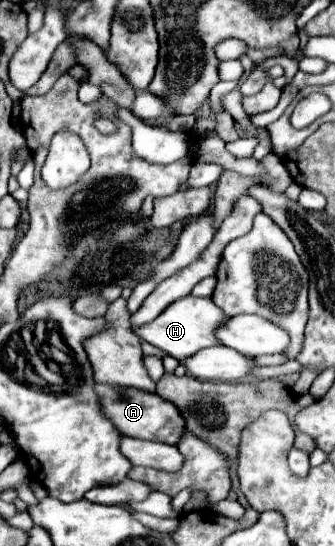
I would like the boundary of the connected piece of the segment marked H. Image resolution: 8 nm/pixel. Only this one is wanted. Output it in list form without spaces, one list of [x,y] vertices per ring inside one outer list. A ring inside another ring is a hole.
[[[186,295],[184,299],[178,299],[174,303],[170,303],[154,321],[142,325],[142,327],[134,327],[134,333],[142,339],[152,343],[154,347],[162,349],[164,353],[172,355],[174,359],[182,361],[188,355],[194,355],[196,351],[204,349],[204,347],[212,347],[216,345],[216,337],[214,337],[214,329],[222,325],[226,317],[222,315],[220,309],[216,309],[216,305],[212,303],[212,299],[204,299],[204,297],[194,297],[194,295]]]

